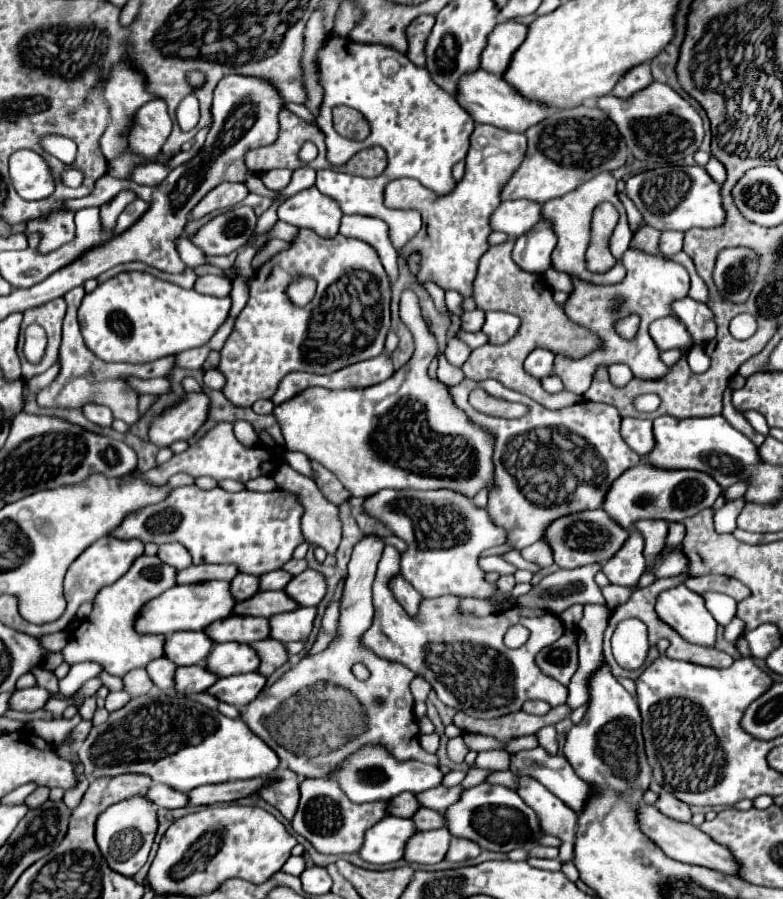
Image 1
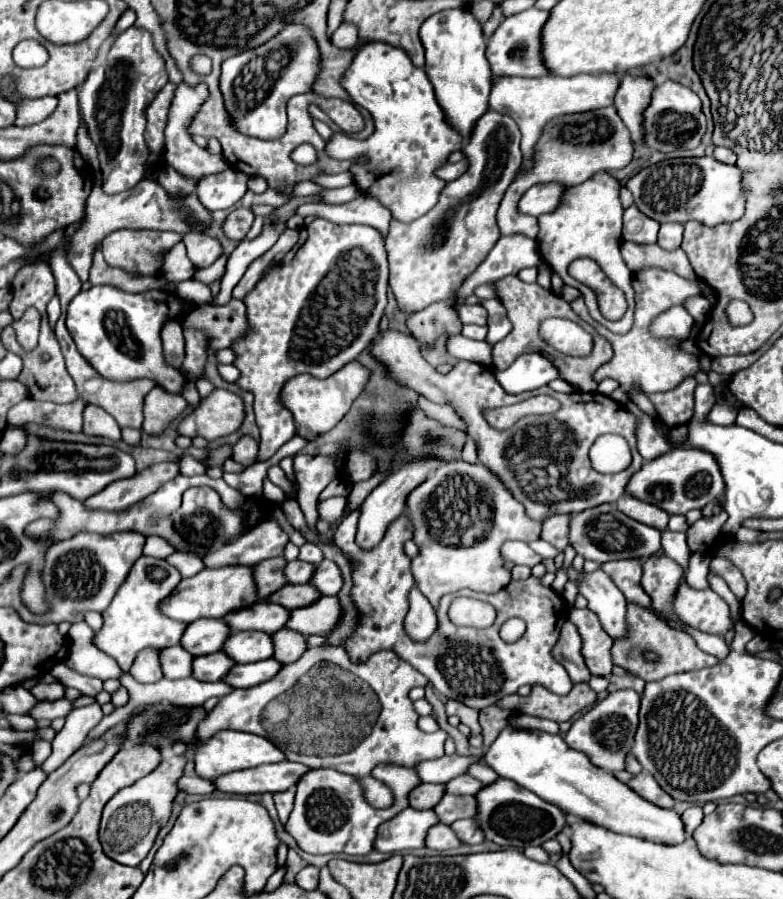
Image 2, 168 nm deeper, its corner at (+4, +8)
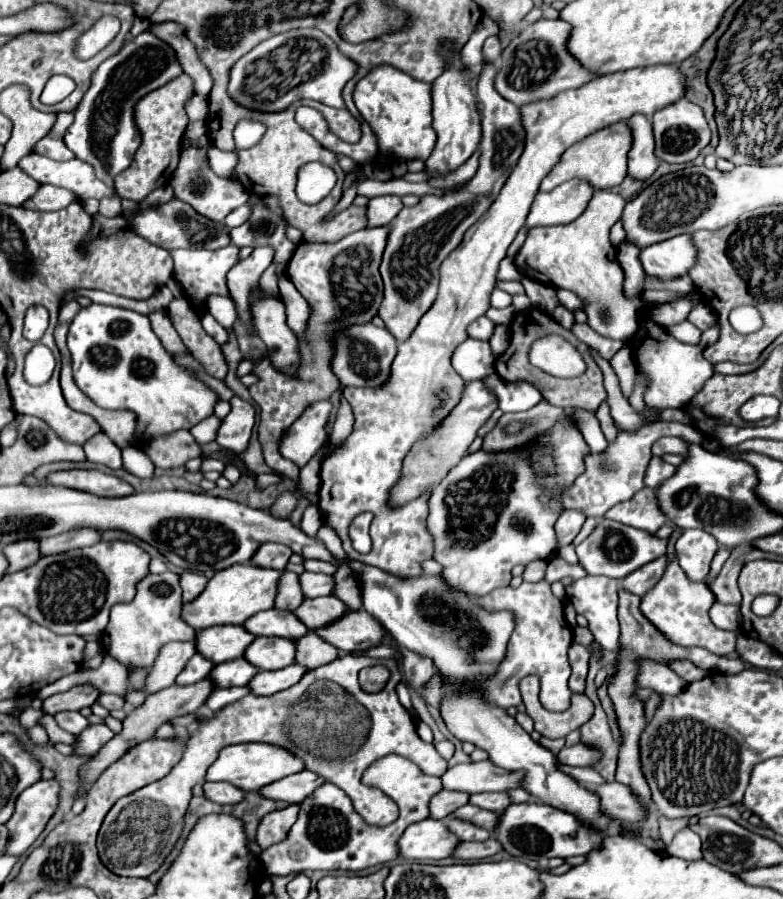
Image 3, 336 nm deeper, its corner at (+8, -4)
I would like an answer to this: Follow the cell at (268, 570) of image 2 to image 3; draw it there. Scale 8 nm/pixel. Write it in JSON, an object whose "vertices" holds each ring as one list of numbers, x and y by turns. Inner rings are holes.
{"vertices":[[283,571,279,579,279,593,275,595,275,609,297,609,303,601,303,593,299,587,299,577,291,571]]}

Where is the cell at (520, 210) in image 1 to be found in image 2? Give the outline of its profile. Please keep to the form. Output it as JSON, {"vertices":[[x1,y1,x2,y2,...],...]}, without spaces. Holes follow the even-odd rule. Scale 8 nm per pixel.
{"vertices":[[545,183,545,185,533,185,527,189,519,201,519,211,539,217,543,213,551,213,559,207,563,193,567,189,561,183]]}

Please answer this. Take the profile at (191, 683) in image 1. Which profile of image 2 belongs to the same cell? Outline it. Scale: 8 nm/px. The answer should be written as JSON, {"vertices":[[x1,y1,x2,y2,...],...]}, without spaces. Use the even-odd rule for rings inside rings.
{"vertices":[[223,651,195,657,193,677,199,681,221,681,233,665,235,665,235,661,229,655,225,655]]}

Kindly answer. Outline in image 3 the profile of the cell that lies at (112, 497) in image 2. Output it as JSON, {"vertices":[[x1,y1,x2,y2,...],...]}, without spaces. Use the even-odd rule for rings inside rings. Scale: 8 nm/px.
{"vertices":[[79,527,79,529,71,529,65,533,59,533,55,537,47,537,41,541,41,553,43,555,55,555,55,553,65,553,77,547,89,547,101,541,101,533,99,529,91,529,91,527]]}

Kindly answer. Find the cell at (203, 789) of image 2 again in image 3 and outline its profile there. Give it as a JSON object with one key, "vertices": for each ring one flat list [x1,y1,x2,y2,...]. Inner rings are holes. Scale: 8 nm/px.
{"vertices":[[205,783,203,785,203,791,205,791,205,797,213,803,229,803,229,805,235,805,243,799,243,791,237,789,235,785,231,783]]}

